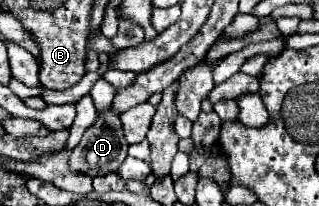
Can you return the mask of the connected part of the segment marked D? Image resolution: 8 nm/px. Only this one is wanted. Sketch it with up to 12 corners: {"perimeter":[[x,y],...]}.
{"perimeter":[[112,107],[98,113],[72,149],[70,169],[116,173],[128,141]]}

